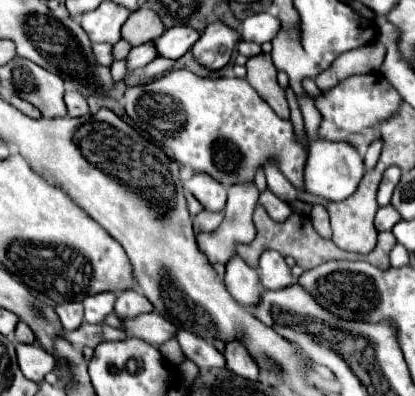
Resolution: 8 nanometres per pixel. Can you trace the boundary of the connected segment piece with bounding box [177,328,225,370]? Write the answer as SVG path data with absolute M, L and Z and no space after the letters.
M183 328L177 330L177 340L181 344L181 350L187 358L191 358L201 370L213 368L213 366L225 366L225 356L207 340L203 340L201 336L187 332Z

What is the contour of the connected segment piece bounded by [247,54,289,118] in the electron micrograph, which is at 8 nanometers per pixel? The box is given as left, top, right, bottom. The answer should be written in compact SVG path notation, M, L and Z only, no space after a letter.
M257 54L247 62L247 80L281 118L289 118L289 104L283 88L277 84L277 68L269 54Z

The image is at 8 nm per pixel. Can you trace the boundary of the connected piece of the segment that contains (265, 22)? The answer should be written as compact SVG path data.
M261 12L245 18L241 24L243 40L251 40L257 44L271 42L281 28L281 20L269 12Z

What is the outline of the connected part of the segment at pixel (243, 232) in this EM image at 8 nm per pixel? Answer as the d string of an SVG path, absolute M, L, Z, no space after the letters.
M241 182L229 188L229 200L225 208L225 220L215 232L197 234L197 246L211 264L225 264L235 254L237 242L249 240L249 220L253 222L253 210L257 206L259 190L255 182Z

